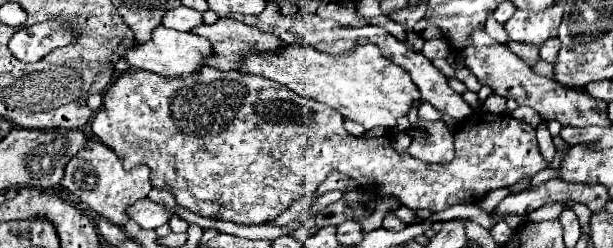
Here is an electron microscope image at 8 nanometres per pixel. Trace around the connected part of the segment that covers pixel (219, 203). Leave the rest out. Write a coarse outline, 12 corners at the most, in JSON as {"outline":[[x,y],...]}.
{"outline":[[128,70],[92,134],[180,206],[274,220],[334,170],[410,210],[546,168],[484,112],[454,160],[268,78]]}

